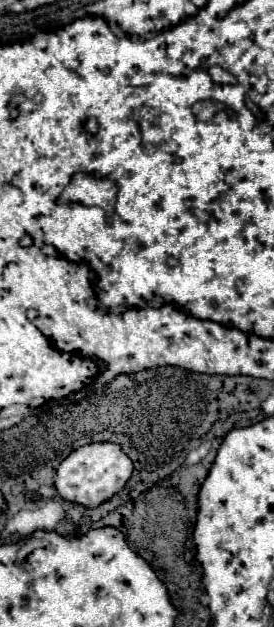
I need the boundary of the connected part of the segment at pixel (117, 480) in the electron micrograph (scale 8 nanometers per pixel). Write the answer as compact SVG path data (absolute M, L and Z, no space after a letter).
M109 441L89 443L71 451L61 461L54 478L54 486L58 494L71 503L97 507L99 503L113 497L119 489L123 489L131 473L133 473L133 461L123 452L121 445Z

